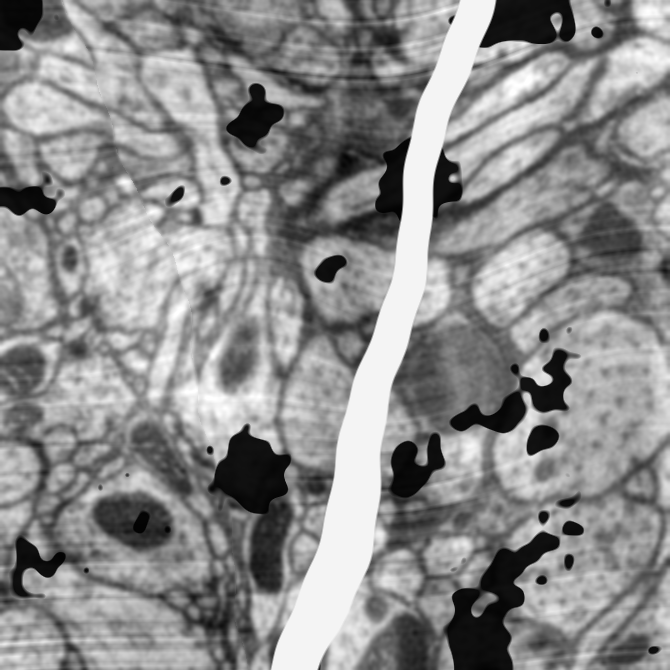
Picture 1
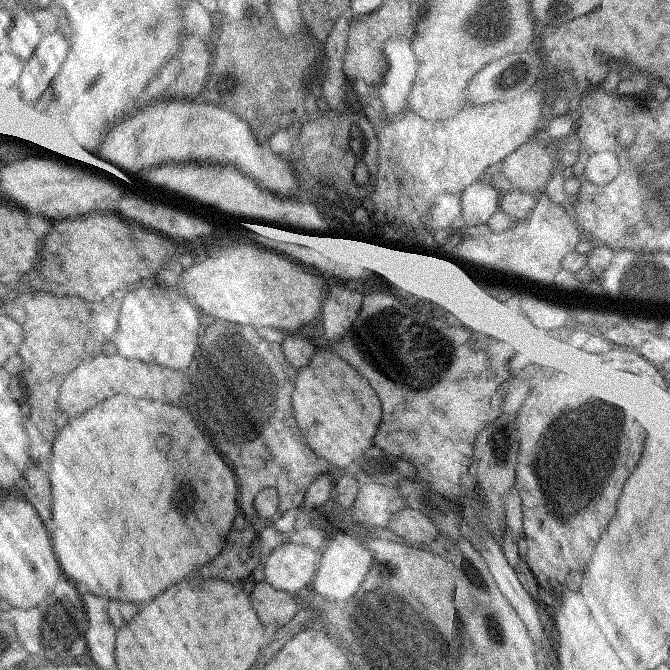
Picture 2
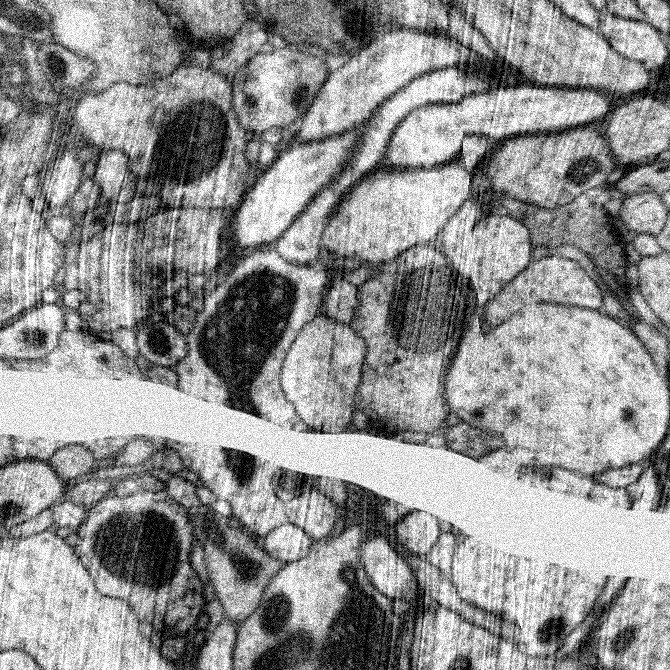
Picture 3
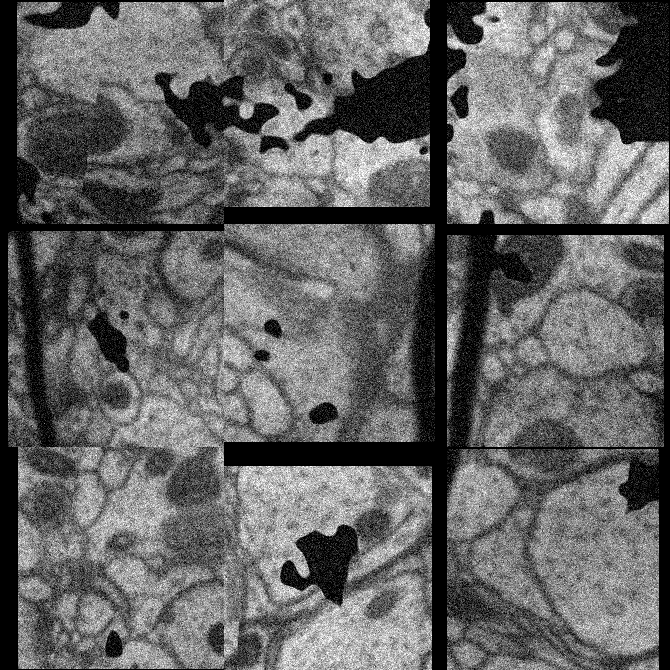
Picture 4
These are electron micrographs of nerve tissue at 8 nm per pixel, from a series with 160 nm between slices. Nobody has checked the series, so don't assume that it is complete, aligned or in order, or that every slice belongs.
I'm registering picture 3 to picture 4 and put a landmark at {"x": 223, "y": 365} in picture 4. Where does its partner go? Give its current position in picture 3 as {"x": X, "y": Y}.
{"x": 135, "y": 502}

